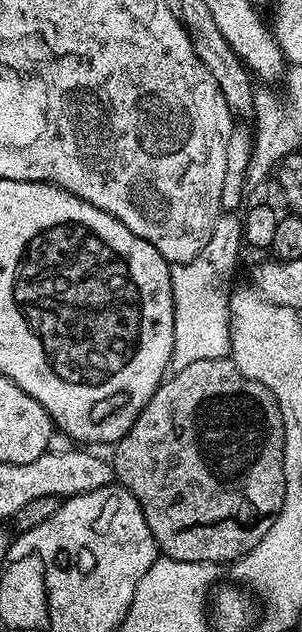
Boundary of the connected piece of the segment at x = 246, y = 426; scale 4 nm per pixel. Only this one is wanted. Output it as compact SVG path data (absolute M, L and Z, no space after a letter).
M226 356L204 358L204 362L192 362L192 366L184 366L184 370L174 372L169 378L162 381L162 385L152 394L152 398L140 410L136 422L113 445L112 467L117 480L123 488L132 493L136 502L140 502L140 510L144 514L144 522L148 522L148 530L152 530L152 538L158 545L158 551L163 556L179 560L180 562L200 562L201 564L216 564L225 566L229 560L241 561L251 550L268 534L272 522L280 514L286 483L284 482L284 422L280 414L280 406L276 398L260 382L252 382L235 366L234 361Z

